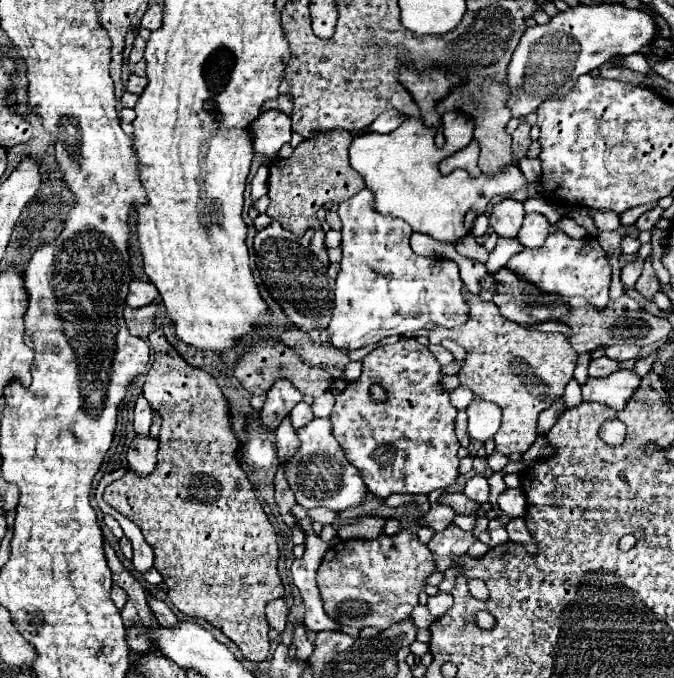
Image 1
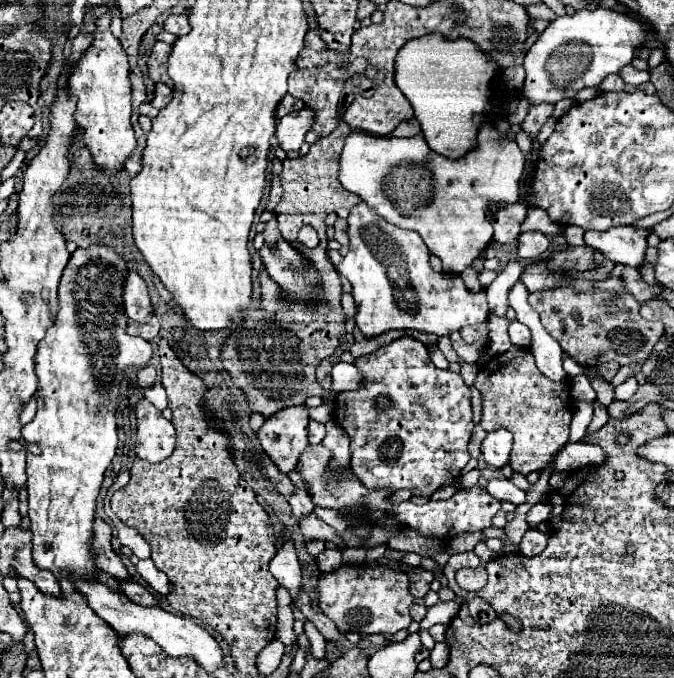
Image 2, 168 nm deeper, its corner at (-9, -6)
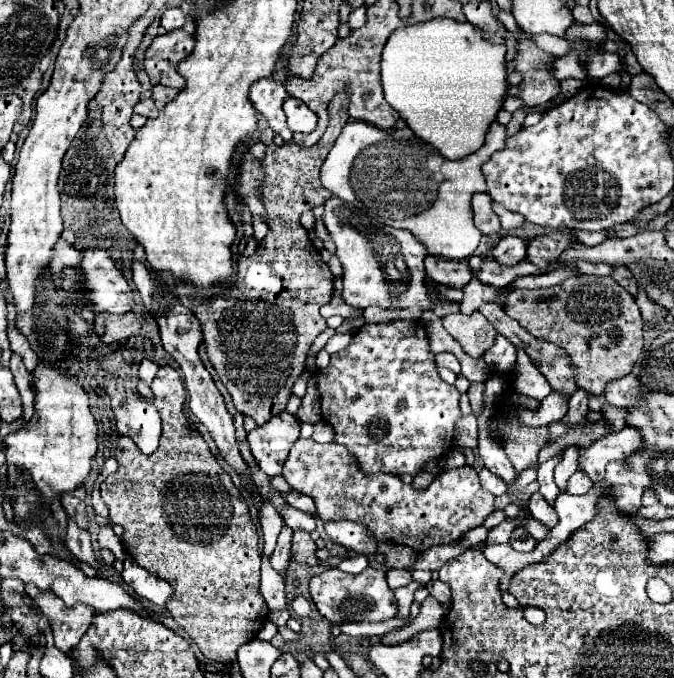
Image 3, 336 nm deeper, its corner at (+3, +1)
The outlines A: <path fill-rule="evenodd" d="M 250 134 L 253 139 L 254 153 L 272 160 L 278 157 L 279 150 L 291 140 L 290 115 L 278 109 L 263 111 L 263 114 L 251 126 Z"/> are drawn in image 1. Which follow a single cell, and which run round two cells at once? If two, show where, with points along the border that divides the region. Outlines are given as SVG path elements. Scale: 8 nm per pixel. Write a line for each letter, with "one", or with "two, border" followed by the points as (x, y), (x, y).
A: one

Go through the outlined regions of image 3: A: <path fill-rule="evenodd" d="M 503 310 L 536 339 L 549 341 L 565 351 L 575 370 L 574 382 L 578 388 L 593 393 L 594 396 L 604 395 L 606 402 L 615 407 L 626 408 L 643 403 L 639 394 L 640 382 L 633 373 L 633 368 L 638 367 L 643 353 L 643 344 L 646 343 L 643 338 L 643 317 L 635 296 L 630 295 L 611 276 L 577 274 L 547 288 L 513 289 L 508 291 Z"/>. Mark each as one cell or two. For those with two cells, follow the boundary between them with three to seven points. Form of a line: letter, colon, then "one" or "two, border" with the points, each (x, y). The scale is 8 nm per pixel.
A: two, border (632, 372), (614, 378), (601, 393)

